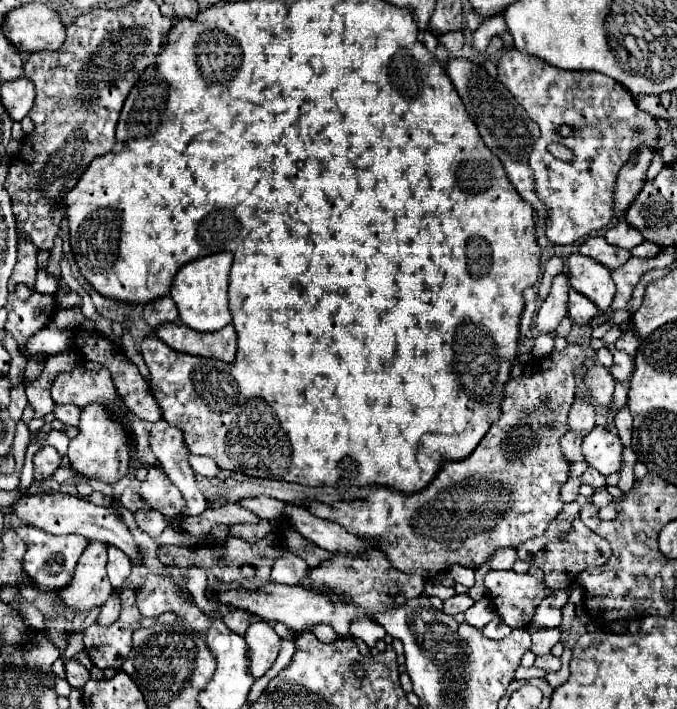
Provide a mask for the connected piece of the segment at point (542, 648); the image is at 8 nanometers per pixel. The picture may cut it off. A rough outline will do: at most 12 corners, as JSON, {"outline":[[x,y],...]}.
{"outline":[[559,629],[533,633],[531,651],[535,655],[551,653],[561,639]]}

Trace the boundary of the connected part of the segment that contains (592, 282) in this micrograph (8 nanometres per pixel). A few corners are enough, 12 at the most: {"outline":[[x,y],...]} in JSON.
{"outline":[[571,255],[571,287],[609,309],[615,283],[607,267]]}

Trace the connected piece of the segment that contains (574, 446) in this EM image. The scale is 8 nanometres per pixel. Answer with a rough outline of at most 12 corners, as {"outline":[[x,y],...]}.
{"outline":[[565,433],[561,451],[569,463],[583,461],[581,441],[585,435]]}

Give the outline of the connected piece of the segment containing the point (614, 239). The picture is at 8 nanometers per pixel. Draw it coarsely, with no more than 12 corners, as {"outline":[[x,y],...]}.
{"outline":[[625,219],[605,233],[607,243],[633,249],[645,241]]}

